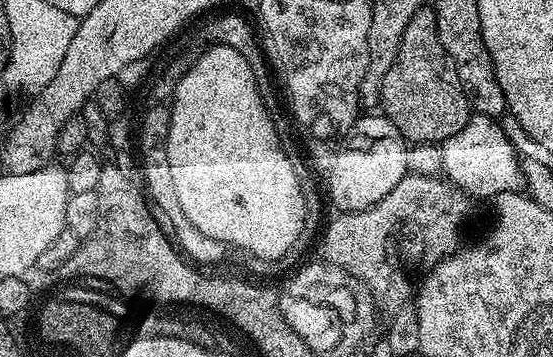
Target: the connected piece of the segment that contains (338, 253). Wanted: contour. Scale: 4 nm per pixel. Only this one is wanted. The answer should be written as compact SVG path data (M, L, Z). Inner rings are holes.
M408 172L389 192L389 196L381 196L377 204L373 204L364 210L349 210L336 213L335 219L327 226L323 234L322 261L331 262L339 266L345 272L349 272L357 281L366 285L371 291L380 311L394 312L410 303L413 298L413 286L407 279L407 274L395 263L395 258L431 258L430 260L446 258L447 255L455 253L457 243L455 237L459 234L459 225L467 214L467 209L473 205L470 194L457 188L453 183L447 181L446 177L433 174L412 174Z

